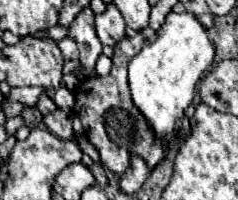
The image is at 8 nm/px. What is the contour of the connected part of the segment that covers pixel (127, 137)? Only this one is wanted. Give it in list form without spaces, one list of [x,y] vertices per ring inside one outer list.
[[[136,33],[132,37],[124,37],[114,47],[112,71],[106,77],[94,77],[92,81],[80,81],[74,89],[76,105],[72,109],[72,115],[80,119],[86,139],[100,153],[100,161],[114,173],[124,173],[124,169],[130,165],[130,157],[134,153],[142,155],[146,159],[148,167],[152,169],[164,159],[166,149],[168,149],[168,143],[164,143],[160,149],[160,141],[154,137],[146,119],[142,117],[142,113],[134,107],[132,99],[130,99],[126,67],[128,67],[128,61],[134,55],[138,55],[138,51],[142,49],[142,43],[144,43],[142,33]]]

